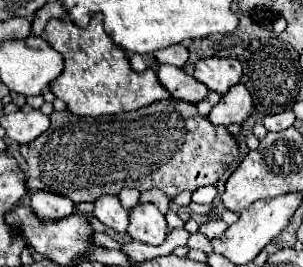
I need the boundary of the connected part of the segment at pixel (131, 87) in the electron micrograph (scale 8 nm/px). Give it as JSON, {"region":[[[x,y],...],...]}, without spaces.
{"region":[[[96,16],[90,20],[88,28],[76,26],[72,20],[52,20],[46,30],[48,44],[58,50],[64,58],[62,74],[50,84],[50,90],[56,98],[66,102],[66,108],[72,114],[80,116],[100,116],[100,114],[120,114],[128,110],[138,110],[150,106],[156,100],[166,100],[170,94],[160,86],[156,72],[134,72],[130,68],[128,54],[116,46],[104,32],[102,18]]]}

